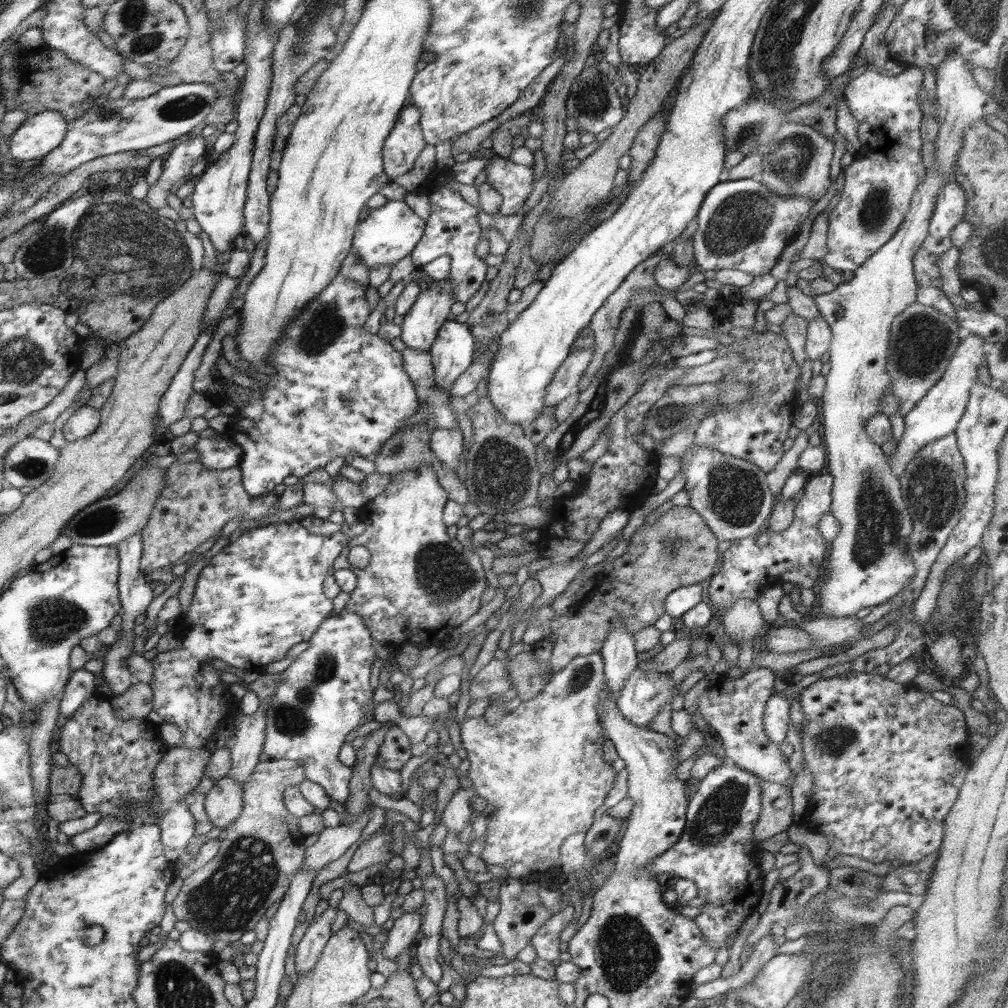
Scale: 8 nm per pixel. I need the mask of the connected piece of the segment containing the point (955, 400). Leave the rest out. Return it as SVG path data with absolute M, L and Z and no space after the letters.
M976 334L968 335L956 347L952 360L947 364L946 370L942 373L940 380L919 400L914 408L904 417L905 431L900 441L897 442L896 451L887 462L894 474L899 476L903 472L905 464L914 456L914 453L933 440L948 436L955 432L958 421L965 413L969 401L970 391L975 385L978 376L978 368L982 364L984 353L987 352L987 342L981 340Z

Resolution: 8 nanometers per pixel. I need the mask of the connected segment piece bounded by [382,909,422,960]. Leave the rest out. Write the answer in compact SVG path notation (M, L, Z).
M419 909L412 912L404 911L403 915L393 922L392 928L387 930L382 956L388 960L393 960L409 948L415 942L414 937L421 928L421 920Z

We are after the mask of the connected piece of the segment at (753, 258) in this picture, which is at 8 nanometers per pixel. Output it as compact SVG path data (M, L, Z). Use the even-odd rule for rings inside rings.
M758 178L742 180L722 180L706 193L701 208L696 216L698 230L693 237L694 265L699 270L743 270L752 276L770 273L779 263L787 242L797 238L801 224L810 216L815 202L802 196L778 196Z

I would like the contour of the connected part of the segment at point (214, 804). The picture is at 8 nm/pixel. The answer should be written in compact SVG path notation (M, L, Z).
M229 776L218 779L206 794L206 814L216 828L225 829L238 819L243 807L242 784Z

